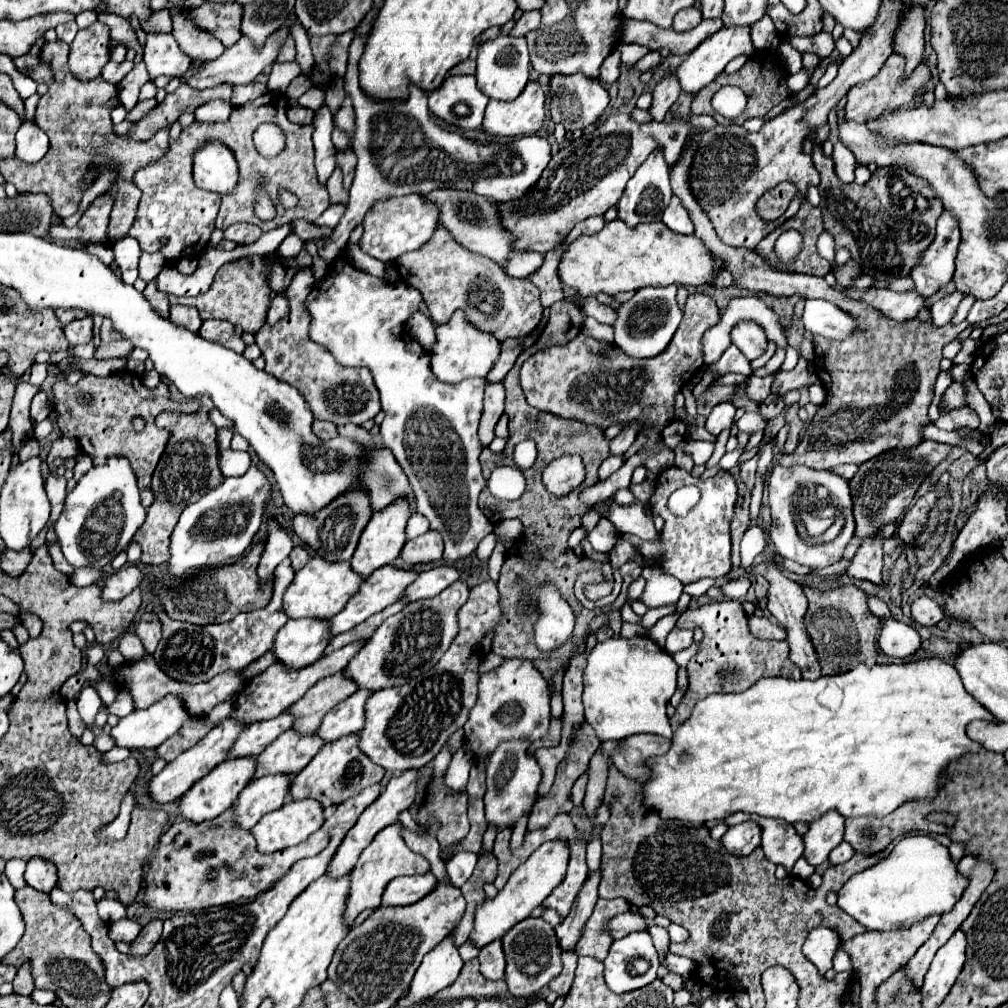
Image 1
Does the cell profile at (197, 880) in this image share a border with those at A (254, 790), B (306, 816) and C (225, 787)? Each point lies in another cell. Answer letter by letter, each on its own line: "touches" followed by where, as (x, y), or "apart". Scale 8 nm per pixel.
A: touches (238, 822)
B: touches (280, 849)
C: touches (209, 818)

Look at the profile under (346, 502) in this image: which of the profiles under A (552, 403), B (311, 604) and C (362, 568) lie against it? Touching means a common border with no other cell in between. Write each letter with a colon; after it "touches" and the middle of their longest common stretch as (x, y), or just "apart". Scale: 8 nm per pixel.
A: apart
B: touches (331, 560)
C: touches (360, 535)

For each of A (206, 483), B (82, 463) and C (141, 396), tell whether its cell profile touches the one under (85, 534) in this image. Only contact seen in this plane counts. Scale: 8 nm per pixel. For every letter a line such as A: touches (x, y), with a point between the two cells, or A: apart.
A: touches (141, 524)
B: touches (85, 473)
C: touches (133, 473)

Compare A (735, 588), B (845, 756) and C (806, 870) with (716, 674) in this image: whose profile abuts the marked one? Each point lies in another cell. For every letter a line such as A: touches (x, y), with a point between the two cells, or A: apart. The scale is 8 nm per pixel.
A: touches (732, 599)
B: touches (734, 692)
C: apart

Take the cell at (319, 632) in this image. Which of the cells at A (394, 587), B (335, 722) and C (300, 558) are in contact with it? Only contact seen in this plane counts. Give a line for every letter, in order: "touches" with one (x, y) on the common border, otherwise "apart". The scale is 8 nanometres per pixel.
A: touches (330, 627)
B: apart
C: apart

